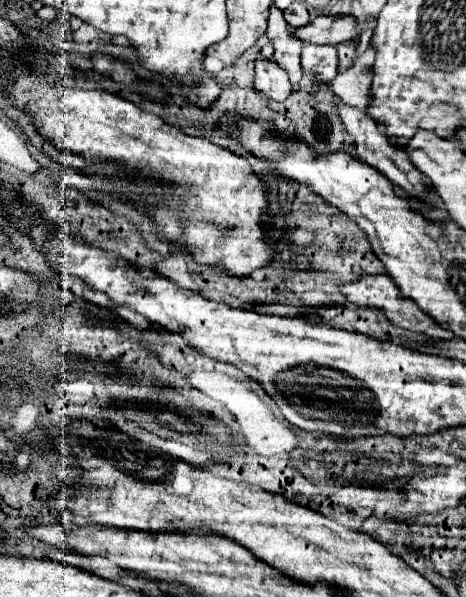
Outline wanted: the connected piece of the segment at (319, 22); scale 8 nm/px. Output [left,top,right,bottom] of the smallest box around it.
[295,16,357,44]

